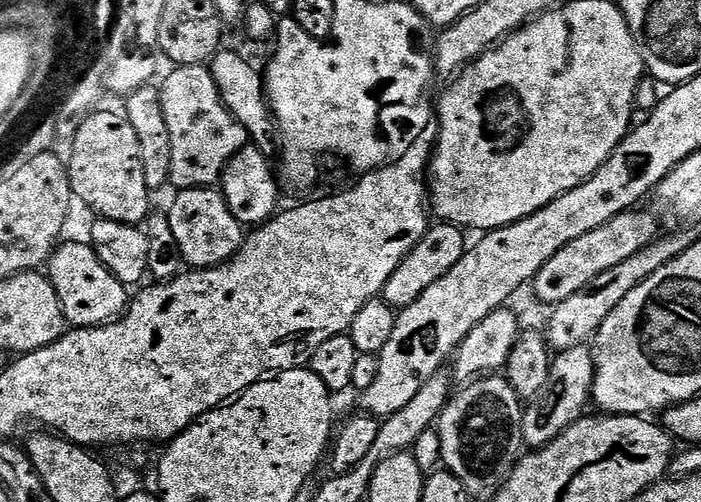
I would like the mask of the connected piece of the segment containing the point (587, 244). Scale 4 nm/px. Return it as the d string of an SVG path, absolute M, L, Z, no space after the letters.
M629 210L610 218L606 226L598 226L598 230L590 230L590 234L582 234L582 238L574 238L550 262L538 270L534 287L536 296L547 306L555 306L566 302L570 294L578 294L582 286L590 286L598 274L606 274L606 270L611 270L613 266L618 266L618 262L626 262L638 250L642 250L646 245L653 243L657 239L656 220L648 212L641 210Z

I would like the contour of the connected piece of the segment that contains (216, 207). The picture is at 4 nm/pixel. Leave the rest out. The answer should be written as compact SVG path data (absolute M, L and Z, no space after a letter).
M215 187L210 188L185 188L175 193L176 198L171 206L168 206L167 214L171 228L172 240L177 253L189 263L191 269L211 268L219 264L227 263L233 254L241 247L246 235L244 226L230 214L226 206L223 193Z

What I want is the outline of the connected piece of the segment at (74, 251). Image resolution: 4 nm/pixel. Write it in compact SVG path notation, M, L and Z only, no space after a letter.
M76 240L70 241L69 244L61 243L48 258L46 275L58 294L58 302L62 302L64 319L72 328L101 328L102 325L110 324L125 315L130 303L129 289L99 260L91 243L79 244Z

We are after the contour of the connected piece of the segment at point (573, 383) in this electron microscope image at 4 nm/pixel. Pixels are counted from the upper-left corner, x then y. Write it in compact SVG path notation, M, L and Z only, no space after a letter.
M588 346L571 348L559 353L550 366L550 378L542 395L524 408L522 434L529 449L546 447L552 440L562 435L567 428L585 415L592 399L592 383L596 373L596 358L593 349Z

